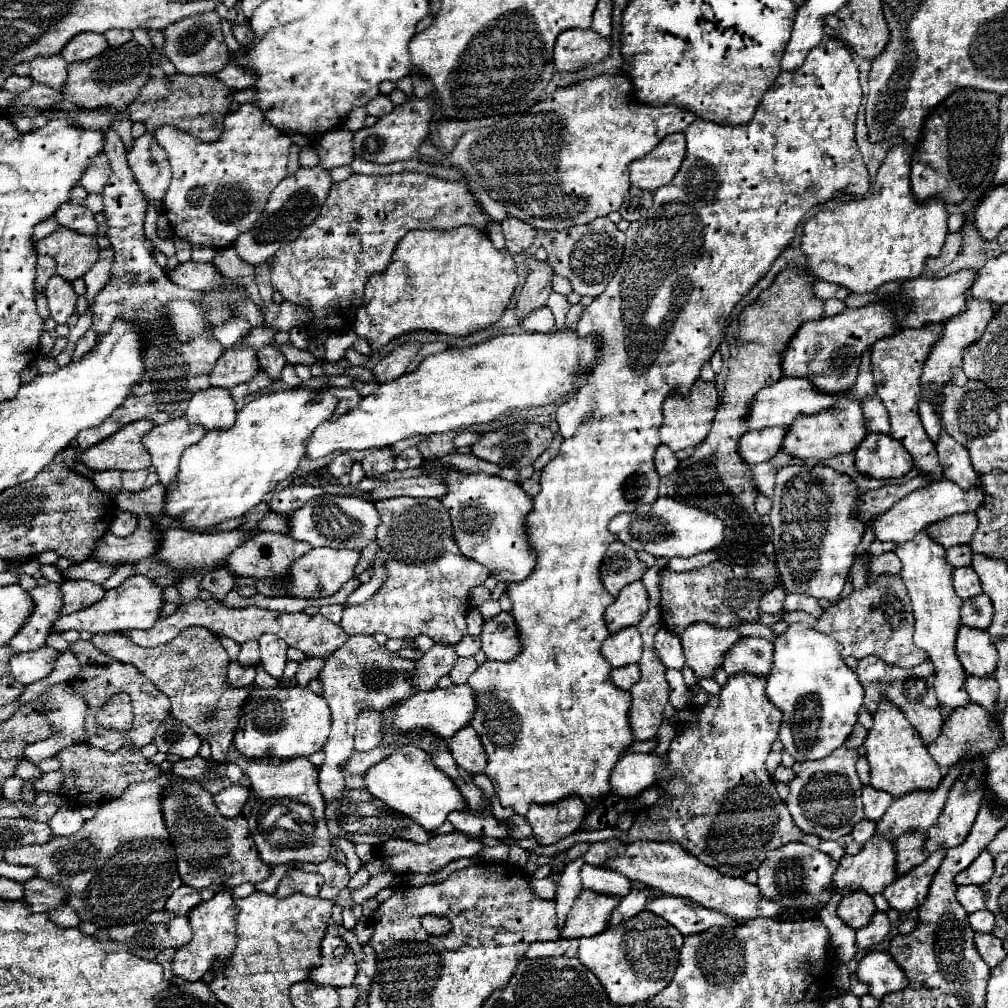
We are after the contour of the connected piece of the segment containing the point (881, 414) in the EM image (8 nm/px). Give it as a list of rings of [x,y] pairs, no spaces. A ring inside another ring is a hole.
[[[873,396],[873,398],[865,398],[865,400],[861,400],[861,408],[863,408],[865,424],[867,424],[867,430],[869,430],[869,432],[891,434],[889,414],[887,414],[887,408],[883,406],[883,402],[879,400],[879,396]]]

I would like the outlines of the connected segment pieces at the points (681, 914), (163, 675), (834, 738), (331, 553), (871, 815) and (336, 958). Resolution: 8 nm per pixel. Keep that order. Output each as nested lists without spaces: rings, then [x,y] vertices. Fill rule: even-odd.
[[[661,896],[651,902],[647,902],[645,910],[659,914],[667,922],[671,922],[675,928],[681,930],[683,936],[697,934],[701,930],[709,930],[711,926],[727,926],[733,924],[733,918],[727,918],[725,914],[719,914],[715,910],[707,910],[703,906],[693,904],[687,898],[677,896]]]
[[[193,626],[179,632],[177,638],[163,644],[161,648],[139,648],[129,638],[123,638],[123,634],[117,632],[109,636],[97,634],[93,638],[93,644],[119,662],[129,662],[139,668],[171,700],[171,716],[177,722],[187,724],[201,740],[209,742],[213,760],[217,764],[225,760],[237,730],[241,706],[249,698],[253,686],[245,690],[231,688],[231,684],[227,682],[229,658],[217,636],[213,636],[203,626]]]
[[[791,624],[775,642],[773,670],[767,676],[767,696],[783,712],[779,738],[797,762],[819,760],[839,748],[851,734],[863,704],[863,686],[847,668],[833,638],[803,624]]]
[[[313,548],[309,554],[305,554],[303,558],[299,558],[293,566],[291,566],[291,574],[289,574],[289,586],[283,590],[277,590],[271,582],[263,582],[257,580],[257,592],[263,596],[279,596],[279,594],[289,594],[289,596],[297,596],[297,598],[305,598],[305,600],[317,600],[323,596],[331,596],[335,594],[347,580],[353,578],[353,570],[357,566],[361,558],[359,550],[339,550],[339,548]]]
[[[871,786],[863,788],[863,796],[861,798],[863,798],[863,804],[865,804],[865,818],[873,820],[873,822],[879,822],[881,816],[885,814],[885,810],[889,808],[889,804],[893,802],[891,794],[875,790]]]
[[[327,934],[321,942],[321,954],[323,954],[323,964],[311,970],[309,974],[311,982],[341,988],[349,986],[355,980],[357,960],[343,938]]]

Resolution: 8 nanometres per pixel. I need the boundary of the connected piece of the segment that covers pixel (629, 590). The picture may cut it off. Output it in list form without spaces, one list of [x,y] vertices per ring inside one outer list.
[[[633,582],[625,586],[617,600],[605,610],[605,622],[609,632],[615,634],[615,630],[637,626],[643,614],[647,614],[647,590],[641,582]]]

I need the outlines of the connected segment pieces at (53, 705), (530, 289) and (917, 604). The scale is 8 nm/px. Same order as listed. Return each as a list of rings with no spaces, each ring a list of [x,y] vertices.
[[[61,682],[45,690],[39,696],[39,704],[41,712],[47,716],[47,722],[51,726],[51,736],[47,740],[33,742],[25,748],[25,758],[35,766],[47,758],[55,758],[61,750],[65,750],[65,746],[81,744],[85,740],[85,730],[87,730],[87,698],[79,694],[69,682]]]
[[[527,258],[527,266],[529,266],[529,276],[517,296],[517,306],[515,306],[515,316],[519,320],[527,318],[537,308],[543,308],[547,304],[549,294],[553,292],[551,288],[553,270],[549,262],[537,262],[535,258]]]
[[[921,530],[915,540],[899,544],[897,552],[895,552],[903,564],[901,576],[903,582],[907,584],[909,590],[909,598],[913,604],[913,614],[915,614],[915,634],[913,640],[915,644],[927,652],[929,660],[935,666],[935,694],[939,700],[939,708],[943,714],[943,720],[947,720],[947,716],[961,708],[967,706],[971,700],[965,692],[965,670],[963,666],[957,662],[957,654],[955,654],[955,638],[961,626],[959,620],[959,610],[961,610],[961,598],[955,594],[953,584],[951,584],[951,574],[953,574],[953,566],[949,566],[949,562],[945,562],[945,548],[935,544],[925,530]]]

